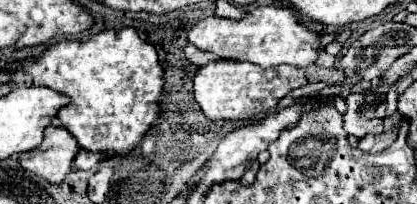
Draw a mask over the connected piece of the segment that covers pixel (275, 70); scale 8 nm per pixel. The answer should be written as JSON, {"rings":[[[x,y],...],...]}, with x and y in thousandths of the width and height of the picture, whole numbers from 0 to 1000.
{"rings":[[[499,299],[489,328],[480,328],[465,368],[465,466],[475,515],[484,525],[489,564],[508,593],[523,583],[580,583],[604,593],[647,544],[647,525],[662,525],[662,505],[686,475],[695,446],[739,417],[777,397],[787,417],[820,407],[830,387],[825,348],[815,338],[772,338],[763,319],[743,319],[729,338],[695,328],[695,319],[667,319],[647,338],[628,338],[609,309],[576,309],[576,299]]]}

